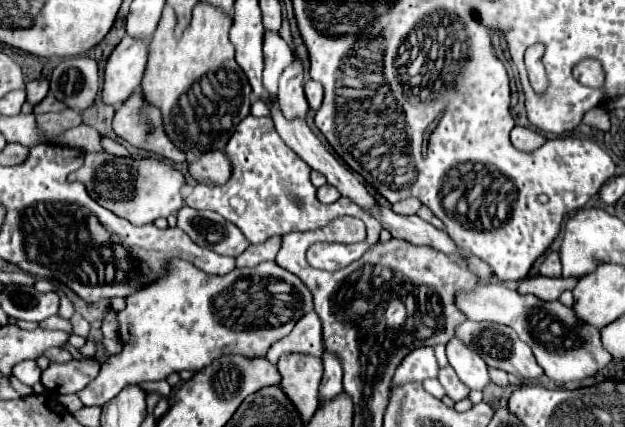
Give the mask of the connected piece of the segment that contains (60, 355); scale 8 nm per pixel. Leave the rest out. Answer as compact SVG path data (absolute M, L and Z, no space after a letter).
M62 347L46 349L46 351L44 351L44 357L50 359L50 363L66 363L66 361L72 359L72 355L70 355L66 349L62 349Z

